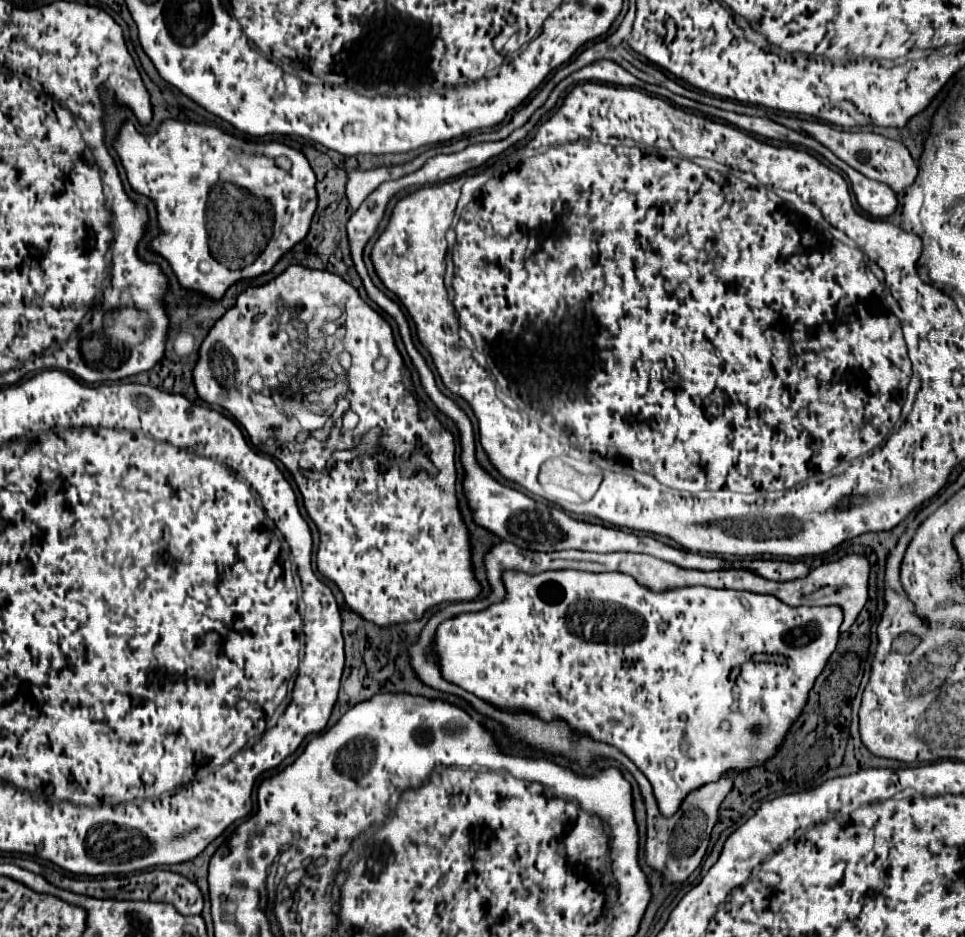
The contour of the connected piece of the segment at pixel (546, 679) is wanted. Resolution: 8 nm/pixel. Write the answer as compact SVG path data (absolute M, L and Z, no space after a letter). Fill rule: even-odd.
M549 570L535 576L521 572L505 572L505 586L507 586L505 602L493 604L483 612L461 614L453 620L443 622L437 628L435 650L441 656L443 678L461 686L463 690L467 688L467 692L479 694L479 698L485 698L487 702L493 702L499 708L517 708L517 710L523 708L537 714L543 720L561 716L579 732L587 732L595 740L617 746L649 778L649 782L653 784L659 810L661 814L667 816L681 806L681 800L685 798L685 794L689 794L689 790L695 790L705 782L715 782L729 768L743 772L745 768L763 764L767 758L775 754L777 746L785 738L785 732L803 710L815 678L821 674L829 656L833 654L839 640L839 628L843 622L843 610L839 606L791 608L769 594L753 594L753 592L725 590L725 588L715 590L707 586L691 586L681 590L669 590L665 594L653 594L641 588L633 576L617 574L617 572L591 574L577 570ZM753 726L759 728L757 734L749 732ZM681 742L689 744L687 752L681 750Z

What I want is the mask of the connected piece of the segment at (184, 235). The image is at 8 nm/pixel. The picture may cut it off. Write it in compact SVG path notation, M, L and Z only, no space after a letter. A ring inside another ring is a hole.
M167 120L153 136L139 134L135 126L127 122L115 142L115 150L133 190L153 198L157 204L157 222L163 232L151 242L151 248L169 260L181 286L199 290L213 300L219 300L233 282L269 272L273 264L309 232L317 208L315 174L307 158L289 146L267 144L265 152L261 148L247 150L243 140L229 138L219 128ZM273 156L287 156L291 168L281 168Z

